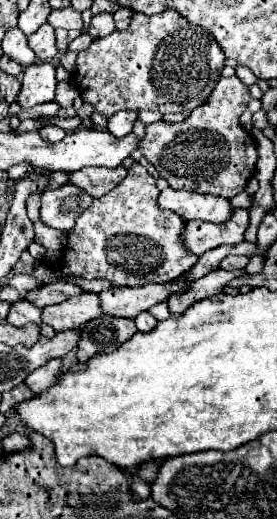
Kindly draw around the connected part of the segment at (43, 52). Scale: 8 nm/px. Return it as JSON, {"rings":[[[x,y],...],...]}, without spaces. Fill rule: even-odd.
{"rings":[[[45,23],[43,27],[37,29],[37,33],[29,35],[29,47],[35,51],[39,61],[49,61],[57,55],[57,47],[55,47],[55,31],[49,23]]]}

